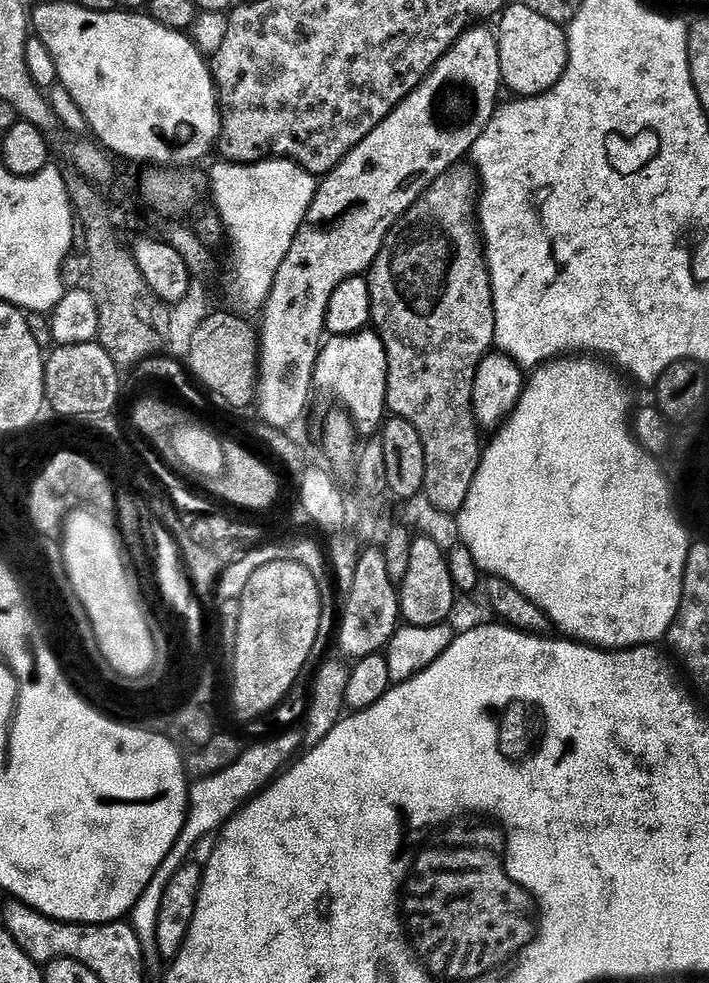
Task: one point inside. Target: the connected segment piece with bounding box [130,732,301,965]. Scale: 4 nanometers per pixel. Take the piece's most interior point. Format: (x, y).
(214, 800)

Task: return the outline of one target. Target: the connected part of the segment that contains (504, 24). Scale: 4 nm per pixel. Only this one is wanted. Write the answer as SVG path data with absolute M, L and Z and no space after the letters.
M523 2L509 3L498 17L500 32L496 36L498 58L500 59L500 79L503 87L508 88L520 98L541 96L551 90L568 69L568 37L559 24L542 18Z

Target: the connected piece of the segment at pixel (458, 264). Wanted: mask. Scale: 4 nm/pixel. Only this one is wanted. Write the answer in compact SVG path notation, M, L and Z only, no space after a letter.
M457 166L446 174L442 174L416 199L414 206L410 206L410 210L406 210L404 217L386 234L386 238L382 242L382 250L378 250L378 258L366 273L368 289L370 290L370 306L372 307L370 324L376 335L380 337L381 342L384 343L384 349L388 355L387 411L393 417L410 422L415 430L418 430L426 458L426 476L422 496L438 510L451 514L462 510L462 506L466 502L466 494L470 494L474 474L480 465L482 455L480 435L482 435L482 432L476 423L476 415L472 409L472 391L474 390L476 368L482 362L482 358L493 351L496 338L492 276L488 272L486 245L482 239L481 229L478 227L478 176L471 167L468 167L469 169L464 167Z

